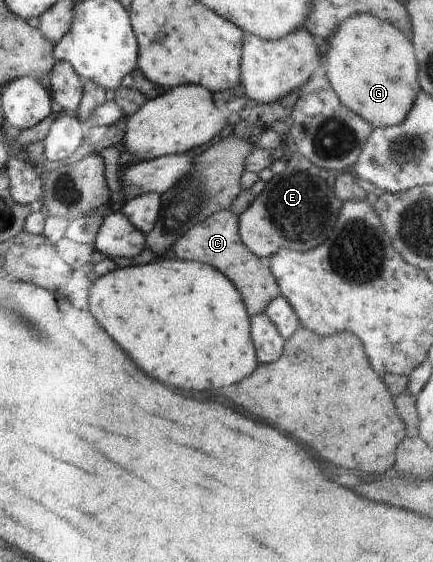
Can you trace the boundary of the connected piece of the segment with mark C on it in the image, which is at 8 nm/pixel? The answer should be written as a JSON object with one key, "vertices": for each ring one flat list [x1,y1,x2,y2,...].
{"vertices":[[231,210,217,211,189,228,170,246,169,254,184,261,204,262,222,272,240,292,250,316,263,313,269,302,280,294,267,261,253,254,243,244,238,229,238,216]]}

